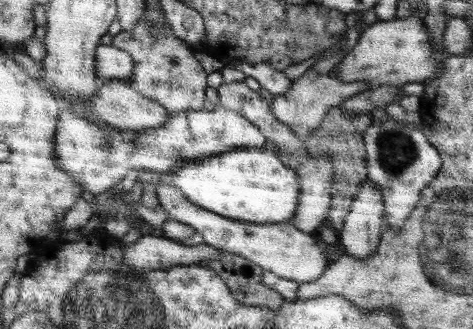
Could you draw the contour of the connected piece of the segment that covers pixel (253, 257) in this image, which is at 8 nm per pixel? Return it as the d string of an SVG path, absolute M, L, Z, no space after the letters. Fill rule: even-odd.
M164 181L156 185L156 198L168 213L168 220L174 219L190 225L202 234L205 244L240 255L278 277L299 283L309 282L318 279L330 264L324 244L318 244L310 234L296 229L290 222L258 224L232 220L193 205L182 191L166 185Z

